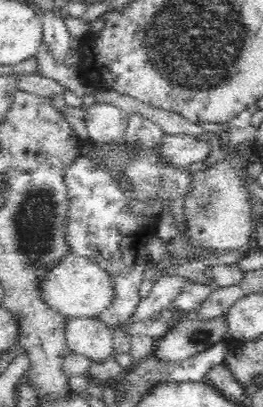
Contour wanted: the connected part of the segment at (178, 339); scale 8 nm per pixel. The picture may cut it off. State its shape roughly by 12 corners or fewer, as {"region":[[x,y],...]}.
{"region":[[227,313],[173,324],[153,355],[183,361],[225,341]]}

